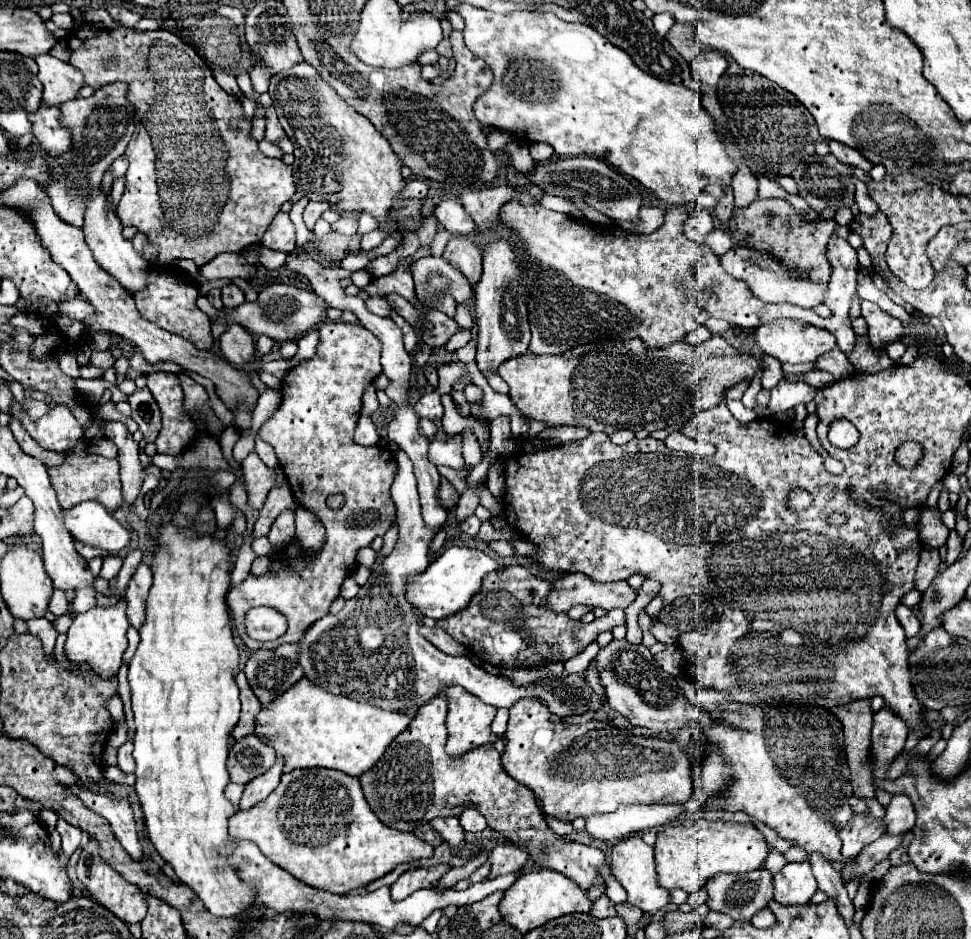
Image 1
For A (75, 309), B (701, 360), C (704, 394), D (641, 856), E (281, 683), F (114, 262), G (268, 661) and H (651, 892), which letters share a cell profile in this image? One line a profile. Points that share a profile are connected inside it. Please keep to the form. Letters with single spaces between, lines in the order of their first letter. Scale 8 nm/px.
A
B C
D H
E G
F

